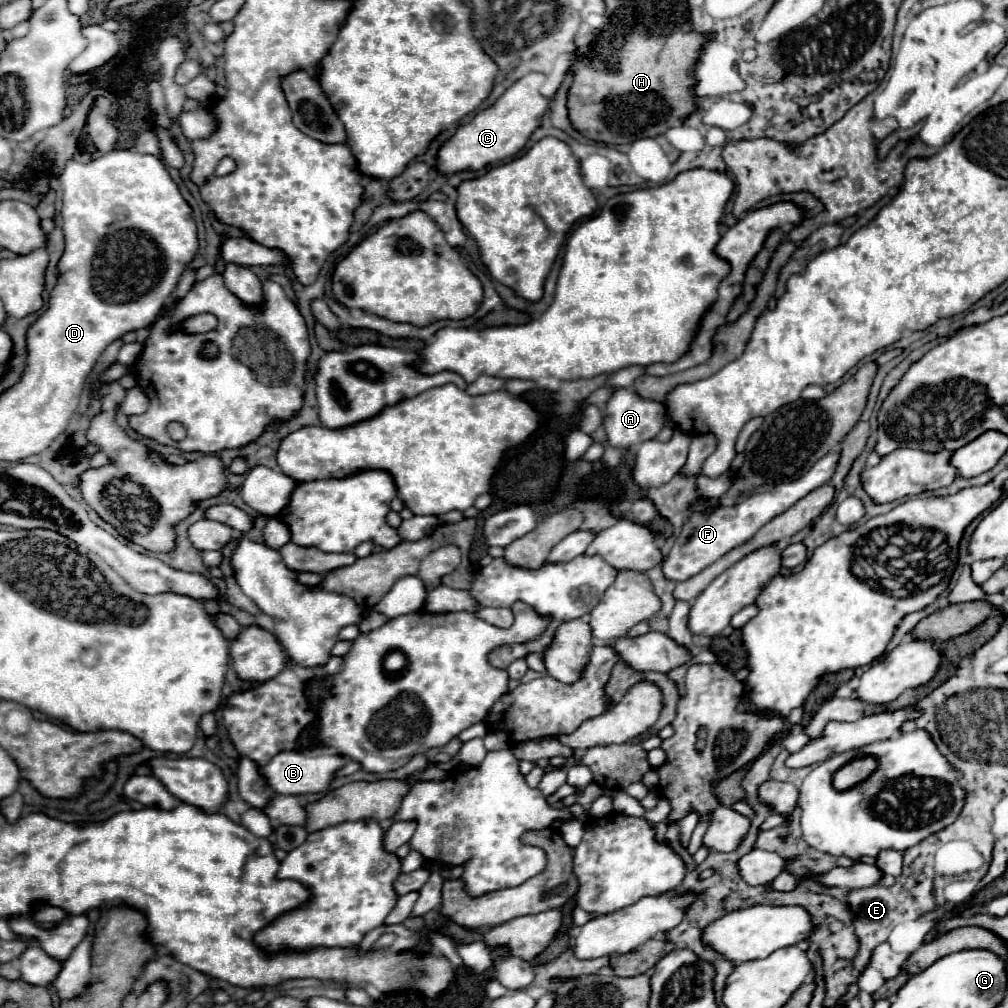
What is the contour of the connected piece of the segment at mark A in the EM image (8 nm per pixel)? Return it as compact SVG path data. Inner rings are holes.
M620 387L620 389L616 389L612 393L612 397L608 399L608 405L606 405L604 427L606 427L608 443L612 447L632 447L632 445L636 445L640 441L652 439L664 427L664 417L666 417L664 403L652 401L652 399L644 399L634 389Z

